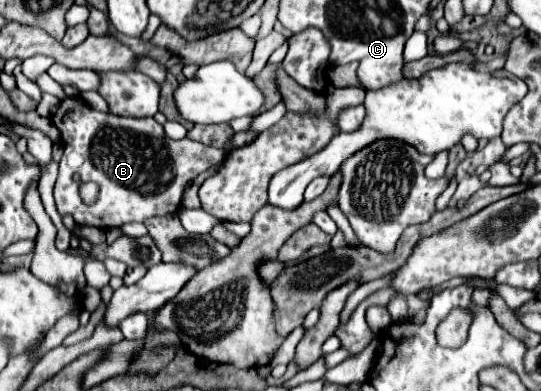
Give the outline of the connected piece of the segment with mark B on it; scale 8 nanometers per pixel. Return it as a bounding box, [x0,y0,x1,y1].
[52,96,226,230]

